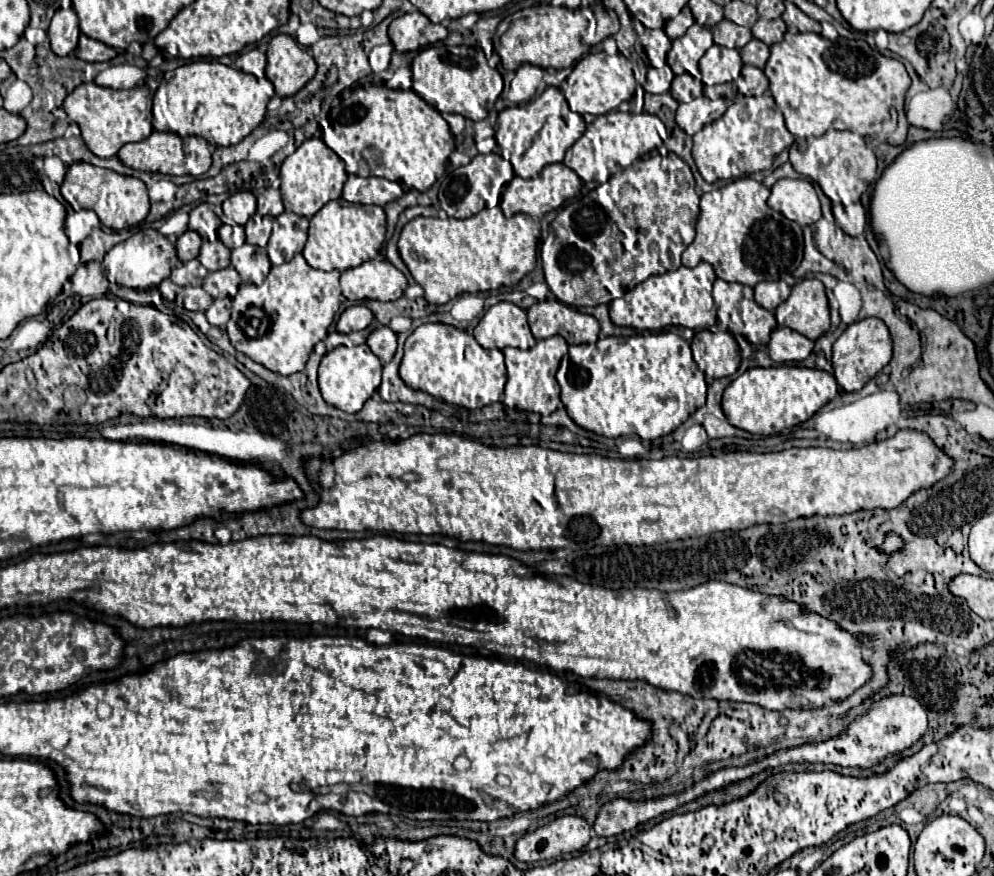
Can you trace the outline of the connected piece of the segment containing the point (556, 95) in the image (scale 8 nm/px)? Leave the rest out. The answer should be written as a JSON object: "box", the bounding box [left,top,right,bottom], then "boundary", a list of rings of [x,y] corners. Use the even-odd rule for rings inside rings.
{"box":[494,86,585,178],"boundary":[[[549,86],[535,100],[501,110],[494,130],[501,156],[513,164],[515,174],[535,178],[547,164],[563,160],[565,150],[585,132],[585,120],[581,114],[569,110],[559,88]]]}

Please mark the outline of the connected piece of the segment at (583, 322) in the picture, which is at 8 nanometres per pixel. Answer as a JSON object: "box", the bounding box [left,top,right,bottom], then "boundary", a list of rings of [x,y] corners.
{"box":[527,300,599,344],"boundary":[[[557,300],[535,302],[527,310],[527,318],[537,340],[559,334],[567,344],[595,344],[599,338],[599,322],[593,316]]]}

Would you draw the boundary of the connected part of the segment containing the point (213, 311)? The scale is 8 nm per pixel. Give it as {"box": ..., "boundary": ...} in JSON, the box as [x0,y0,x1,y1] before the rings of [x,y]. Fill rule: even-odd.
{"box":[205,300,231,326],"boundary":[[[215,300],[209,310],[205,312],[209,324],[213,326],[223,326],[225,322],[229,322],[229,316],[231,316],[231,310],[229,310],[229,304],[227,300]]]}

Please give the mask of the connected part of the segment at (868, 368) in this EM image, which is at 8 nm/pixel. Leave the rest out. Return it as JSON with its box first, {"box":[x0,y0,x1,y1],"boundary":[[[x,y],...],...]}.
{"box":[833,318,891,392],"boundary":[[[865,318],[847,326],[833,344],[833,374],[845,392],[861,390],[891,360],[891,336],[883,320]]]}

